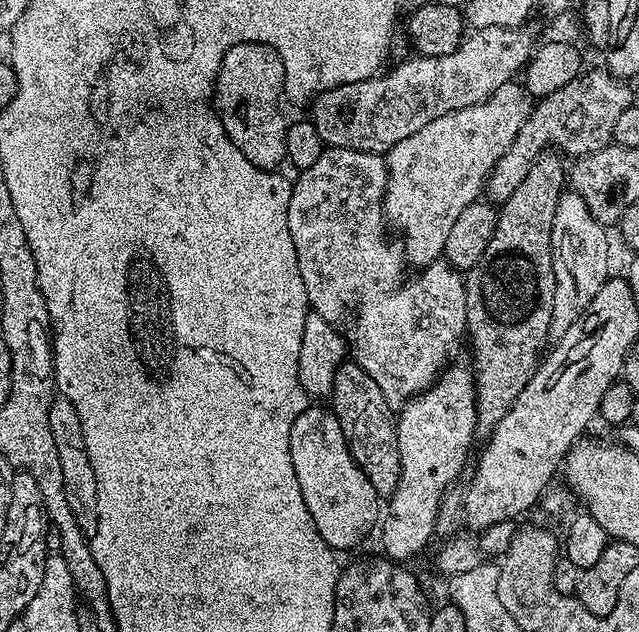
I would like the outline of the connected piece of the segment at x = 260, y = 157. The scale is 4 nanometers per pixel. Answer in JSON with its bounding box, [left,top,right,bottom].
[216,44,286,170]

